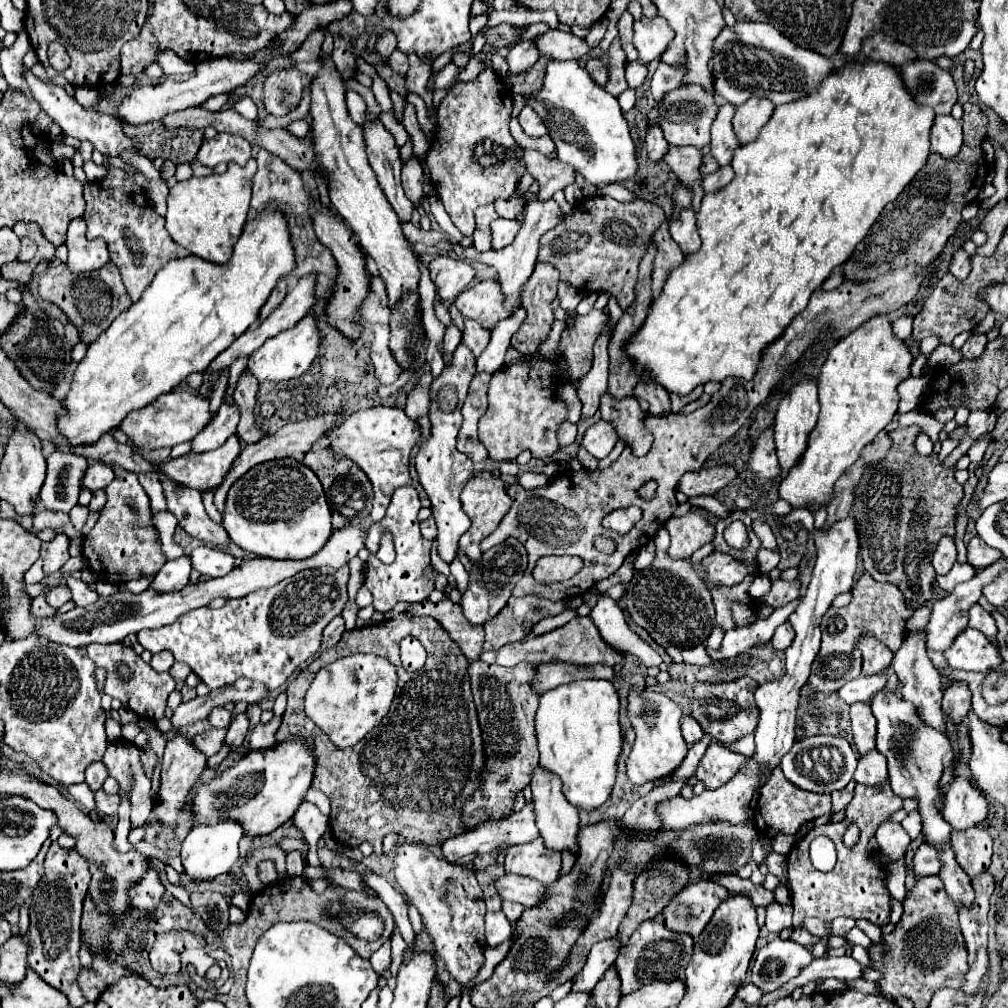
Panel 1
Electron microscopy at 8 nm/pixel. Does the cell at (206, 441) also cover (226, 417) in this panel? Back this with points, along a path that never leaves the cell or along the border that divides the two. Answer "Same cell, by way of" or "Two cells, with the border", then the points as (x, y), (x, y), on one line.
Same cell, by way of (218, 430)

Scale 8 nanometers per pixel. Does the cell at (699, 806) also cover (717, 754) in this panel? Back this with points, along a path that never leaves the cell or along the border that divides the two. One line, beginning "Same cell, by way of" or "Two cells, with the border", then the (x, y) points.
Two cells, with the border (706, 790), (716, 790), (719, 789), (721, 786), (727, 785), (738, 774), (738, 771), (741, 771), (741, 768), (745, 766), (747, 758)

